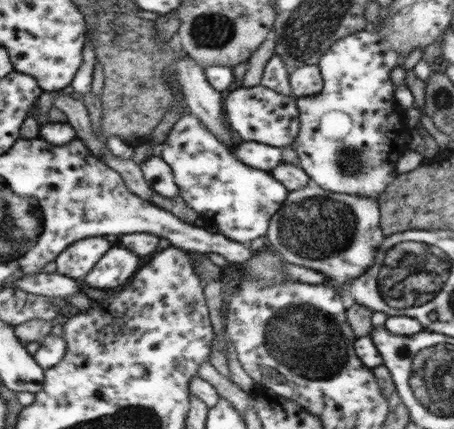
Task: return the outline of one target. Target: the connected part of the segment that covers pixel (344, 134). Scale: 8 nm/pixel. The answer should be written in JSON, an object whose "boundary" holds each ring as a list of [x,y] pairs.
{"boundary":[[[361,30],[332,43],[320,57],[323,89],[312,97],[296,100],[300,127],[291,148],[300,157],[300,167],[311,181],[340,194],[377,198],[396,178],[397,162],[407,149],[410,128],[404,119],[404,109],[396,103],[395,86],[390,80],[392,68],[398,66],[397,53],[377,32]]]}

